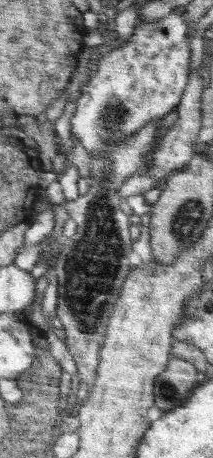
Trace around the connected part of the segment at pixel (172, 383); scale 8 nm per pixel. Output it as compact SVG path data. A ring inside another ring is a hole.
M171 359L170 365L154 382L155 405L161 410L181 407L197 383L197 371L189 361Z

